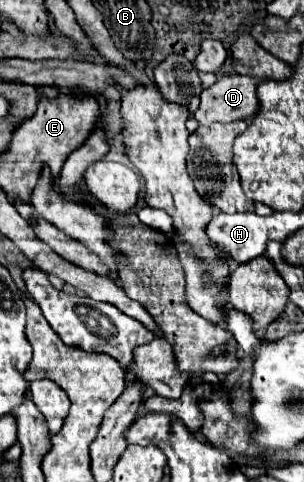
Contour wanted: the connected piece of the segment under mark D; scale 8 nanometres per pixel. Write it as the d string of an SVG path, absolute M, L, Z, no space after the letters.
M223 76L201 94L201 104L195 112L199 124L213 122L235 122L253 118L259 112L257 78L249 76Z

